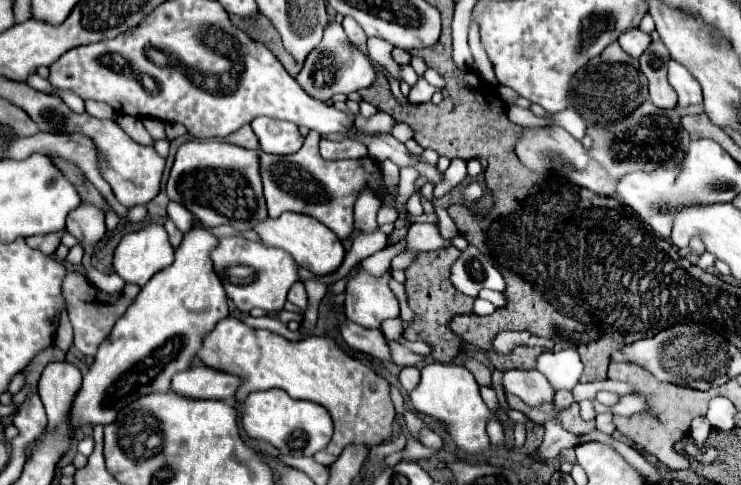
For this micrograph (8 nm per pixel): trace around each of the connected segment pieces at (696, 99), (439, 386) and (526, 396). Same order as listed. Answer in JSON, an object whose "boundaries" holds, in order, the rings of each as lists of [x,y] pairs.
{"boundaries":[[[[671,60],[667,78],[669,78],[671,88],[679,96],[679,106],[691,106],[691,104],[701,104],[703,102],[699,82],[689,74],[689,70],[685,70],[685,66]]],[[[431,362],[421,368],[421,382],[409,394],[411,404],[417,412],[433,416],[445,424],[449,424],[449,434],[461,450],[477,454],[489,446],[489,436],[485,432],[487,418],[495,416],[483,402],[479,394],[479,384],[475,382],[473,374],[457,364],[439,364]]],[[[509,370],[503,376],[503,390],[519,396],[527,406],[537,408],[553,402],[555,388],[539,370]]]]}

